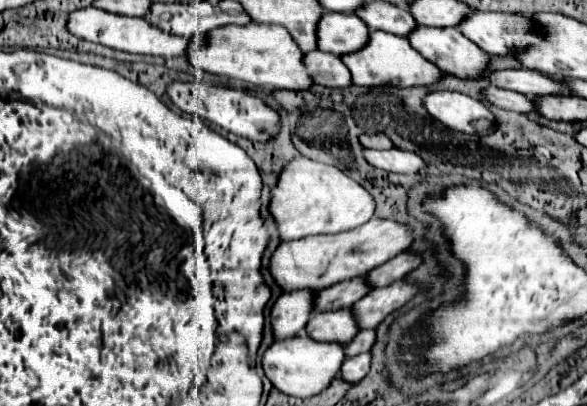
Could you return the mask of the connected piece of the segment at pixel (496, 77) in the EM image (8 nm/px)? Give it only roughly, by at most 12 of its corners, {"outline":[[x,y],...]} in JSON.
{"outline":[[529,69],[491,71],[495,87],[529,97],[563,93],[563,85]]}

